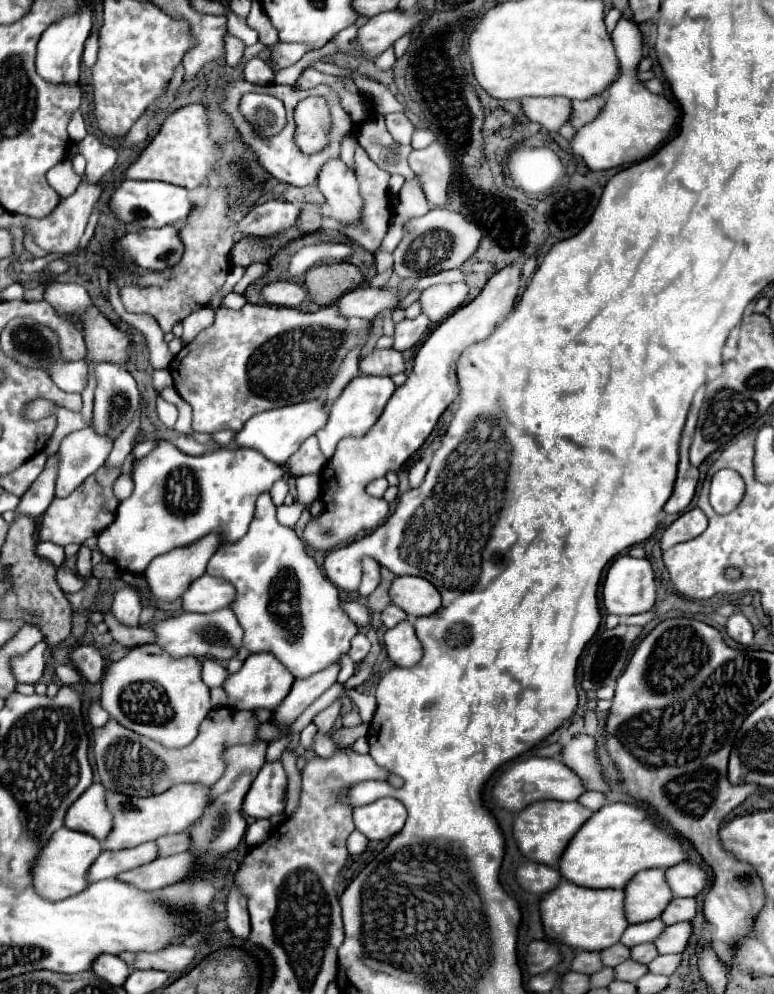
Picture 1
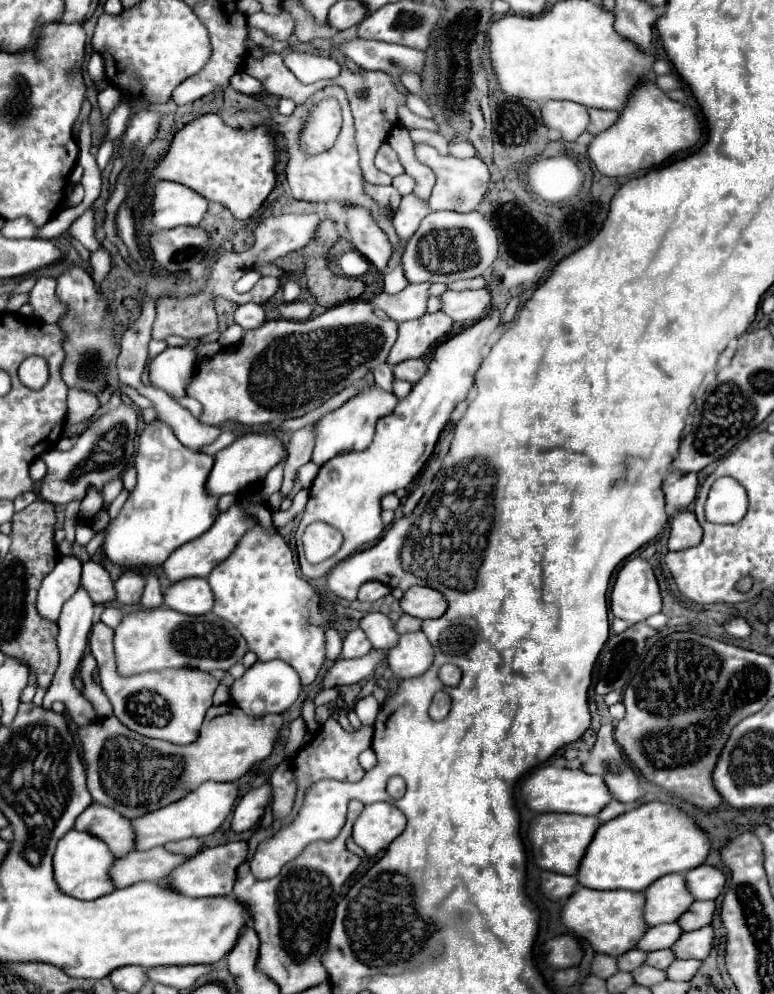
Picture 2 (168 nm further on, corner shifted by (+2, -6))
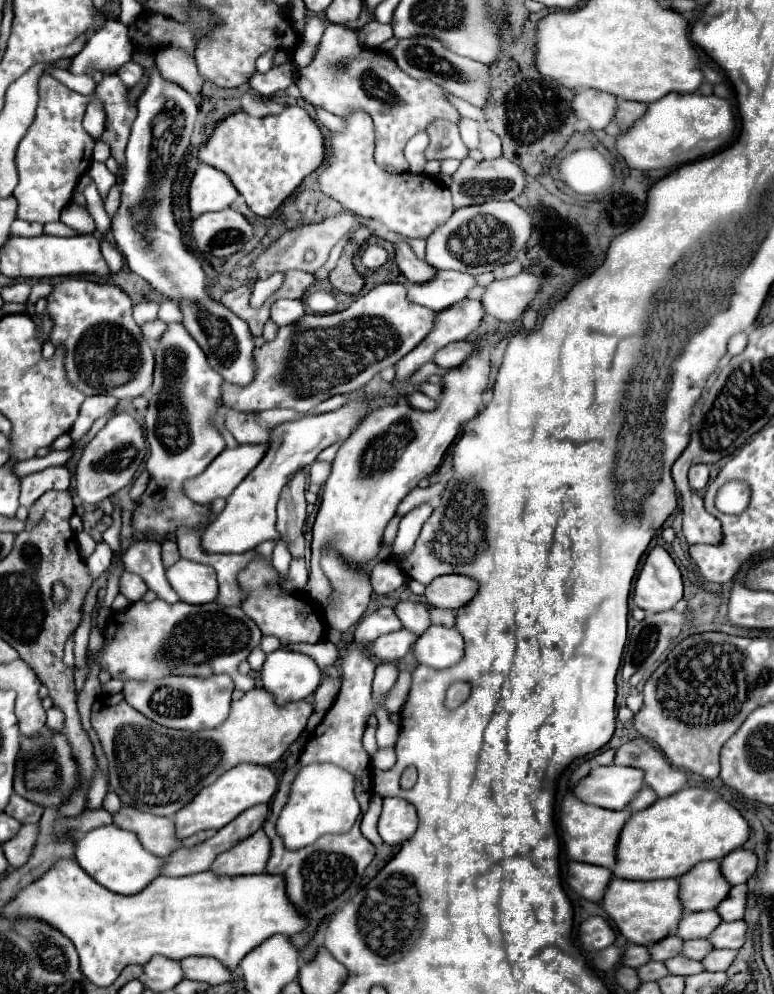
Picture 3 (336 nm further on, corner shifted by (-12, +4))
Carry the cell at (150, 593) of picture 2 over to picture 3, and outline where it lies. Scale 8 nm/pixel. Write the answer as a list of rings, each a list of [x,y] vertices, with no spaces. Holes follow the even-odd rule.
[[[165,540],[163,542],[163,566],[165,566],[165,570],[167,568],[171,568],[177,560],[179,560],[179,552],[177,552],[177,544],[173,542],[173,540]]]

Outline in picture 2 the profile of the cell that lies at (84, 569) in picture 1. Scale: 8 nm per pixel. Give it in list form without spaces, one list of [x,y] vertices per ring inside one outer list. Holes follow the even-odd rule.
[[[85,562],[81,574],[81,586],[87,588],[95,604],[107,604],[115,600],[115,588],[109,578],[109,572],[97,562]]]

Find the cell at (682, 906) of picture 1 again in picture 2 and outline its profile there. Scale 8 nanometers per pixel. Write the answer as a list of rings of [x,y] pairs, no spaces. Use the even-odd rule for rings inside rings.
[[[695,902],[689,908],[689,912],[685,912],[679,918],[679,926],[685,928],[685,932],[697,930],[697,928],[709,926],[713,916],[715,916],[715,902]]]

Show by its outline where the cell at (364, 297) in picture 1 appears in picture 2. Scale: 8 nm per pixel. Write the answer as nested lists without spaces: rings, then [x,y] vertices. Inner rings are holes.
[[[430,282],[409,283],[409,286],[399,294],[381,294],[371,304],[375,308],[383,308],[387,316],[395,322],[407,322],[421,318],[427,310]],[[423,286],[423,288],[421,288]]]

